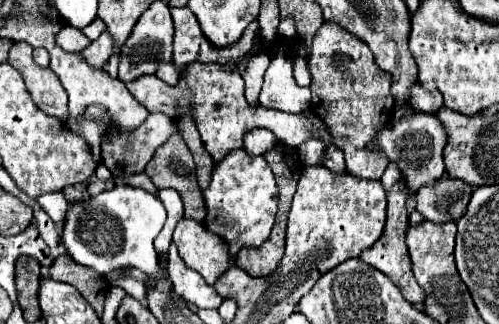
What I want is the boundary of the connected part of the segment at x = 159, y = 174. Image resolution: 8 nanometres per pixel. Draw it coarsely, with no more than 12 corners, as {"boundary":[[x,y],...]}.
{"boundary":[[161,145],[145,173],[183,199],[183,215],[205,219],[189,147]]}

